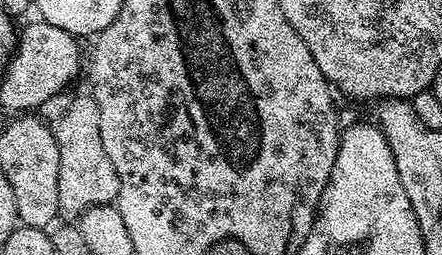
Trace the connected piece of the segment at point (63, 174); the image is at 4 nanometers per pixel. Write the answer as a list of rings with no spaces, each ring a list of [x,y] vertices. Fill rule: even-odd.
[[[91,94],[77,95],[70,108],[54,124],[58,142],[58,206],[60,216],[79,218],[86,210],[99,204],[112,204],[120,193],[118,174],[114,162],[102,146],[102,126],[98,114],[98,102]]]

